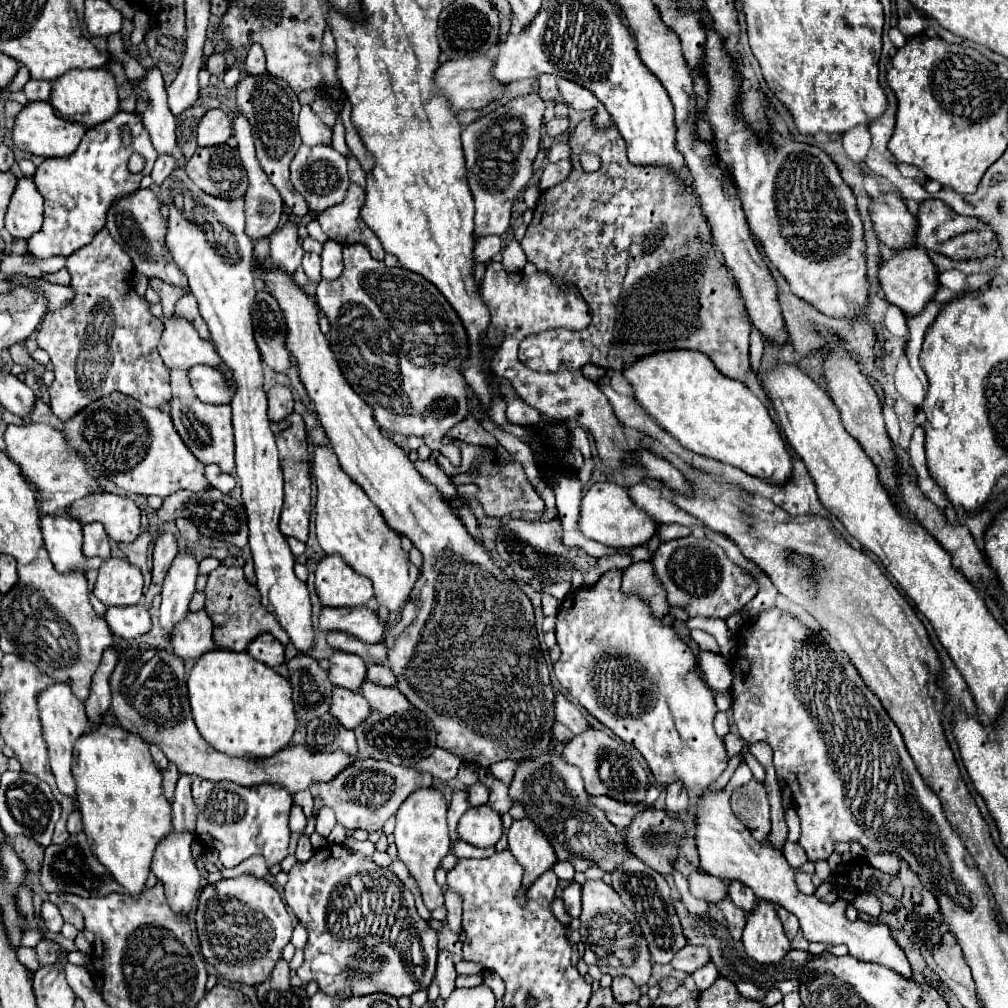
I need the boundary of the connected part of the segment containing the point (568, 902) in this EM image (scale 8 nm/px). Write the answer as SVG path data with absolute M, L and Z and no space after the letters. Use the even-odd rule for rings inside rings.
M571 881L565 889L563 889L563 895L561 895L563 903L565 903L565 909L571 917L579 917L581 913L581 885L577 881Z

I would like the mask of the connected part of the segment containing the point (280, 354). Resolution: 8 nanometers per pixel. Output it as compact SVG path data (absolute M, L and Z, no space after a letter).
M257 291L251 319L255 343L259 347L263 363L273 371L287 373L291 365L291 353L285 349L285 319L279 311L279 305L267 291Z

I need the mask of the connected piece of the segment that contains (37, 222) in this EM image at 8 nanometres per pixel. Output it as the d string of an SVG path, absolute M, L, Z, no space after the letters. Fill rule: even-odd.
M21 177L11 197L5 217L5 229L15 239L29 239L41 229L43 223L43 197L37 193L33 179Z

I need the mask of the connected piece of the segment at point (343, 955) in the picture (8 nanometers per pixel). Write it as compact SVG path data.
M337 843L317 849L309 861L295 863L291 867L289 881L285 885L285 901L309 931L305 961L297 969L297 975L303 983L315 981L323 993L339 997L371 995L375 991L393 997L409 997L419 989L427 989L435 979L435 963L439 953L437 931L417 915L413 895L399 881L399 877L389 869L367 861L365 855L353 853Z

